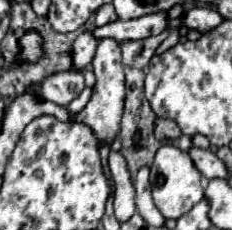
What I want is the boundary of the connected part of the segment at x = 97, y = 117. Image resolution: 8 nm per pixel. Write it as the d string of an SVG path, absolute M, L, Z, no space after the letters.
M101 39L97 53L93 57L93 71L95 71L95 85L93 85L93 97L85 105L85 109L75 117L75 121L87 123L93 127L93 133L97 135L99 143L111 143L115 135L119 133L119 121L123 115L123 101L125 101L125 73L121 63L121 47L115 39Z

